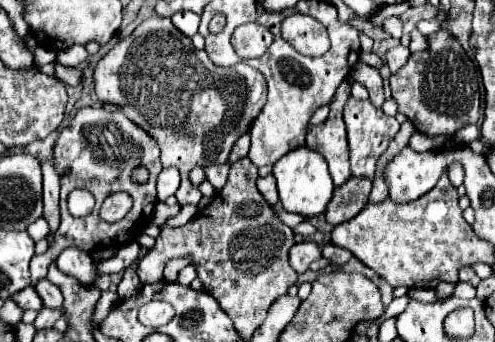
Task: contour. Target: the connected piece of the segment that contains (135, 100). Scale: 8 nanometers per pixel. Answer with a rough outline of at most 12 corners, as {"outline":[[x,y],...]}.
{"outline":[[170,19],[136,27],[96,73],[176,167],[226,163],[266,103],[246,63],[218,67]]}

